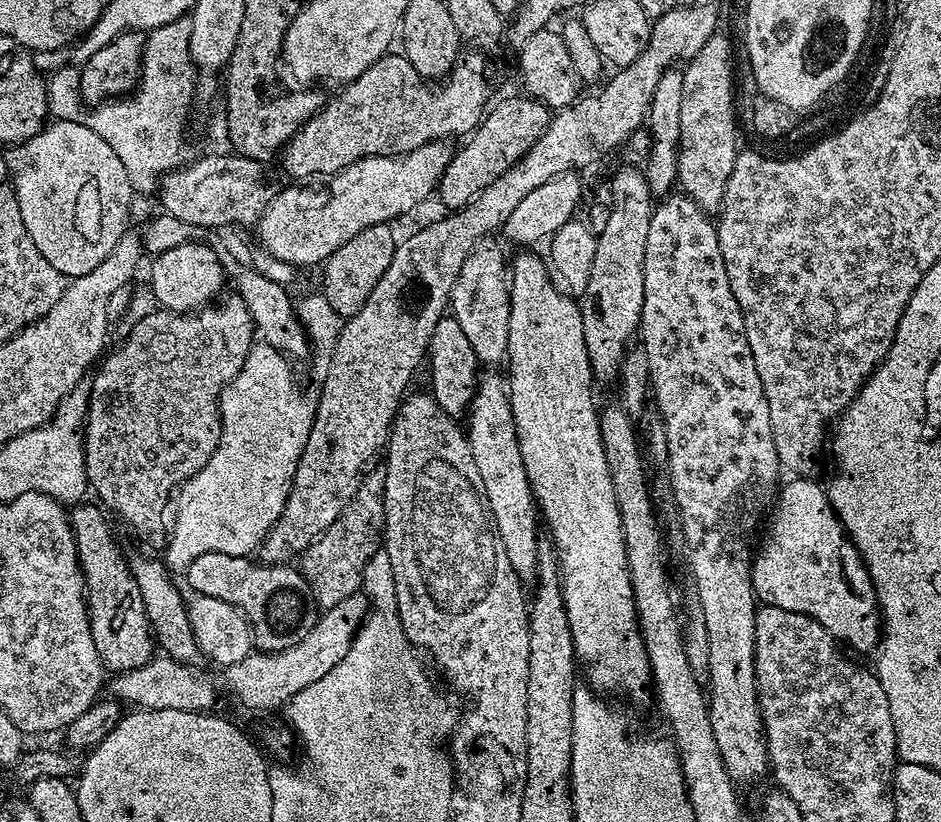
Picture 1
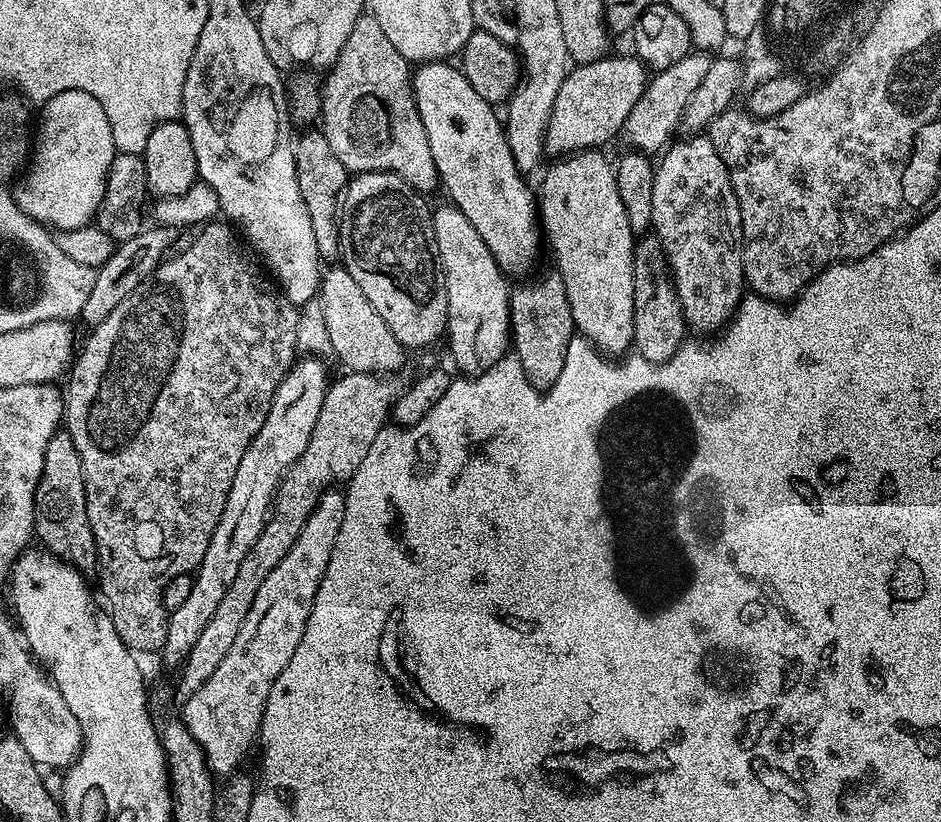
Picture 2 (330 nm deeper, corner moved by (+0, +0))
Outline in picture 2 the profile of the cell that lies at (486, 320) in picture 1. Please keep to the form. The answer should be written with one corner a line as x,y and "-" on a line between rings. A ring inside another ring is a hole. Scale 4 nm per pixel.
371,14
360,16
346,46
327,69
324,84
322,80
318,112
324,115
326,142
349,174
393,172
417,192
429,194
438,188
440,176
412,93
412,73
410,62
394,50
376,19

